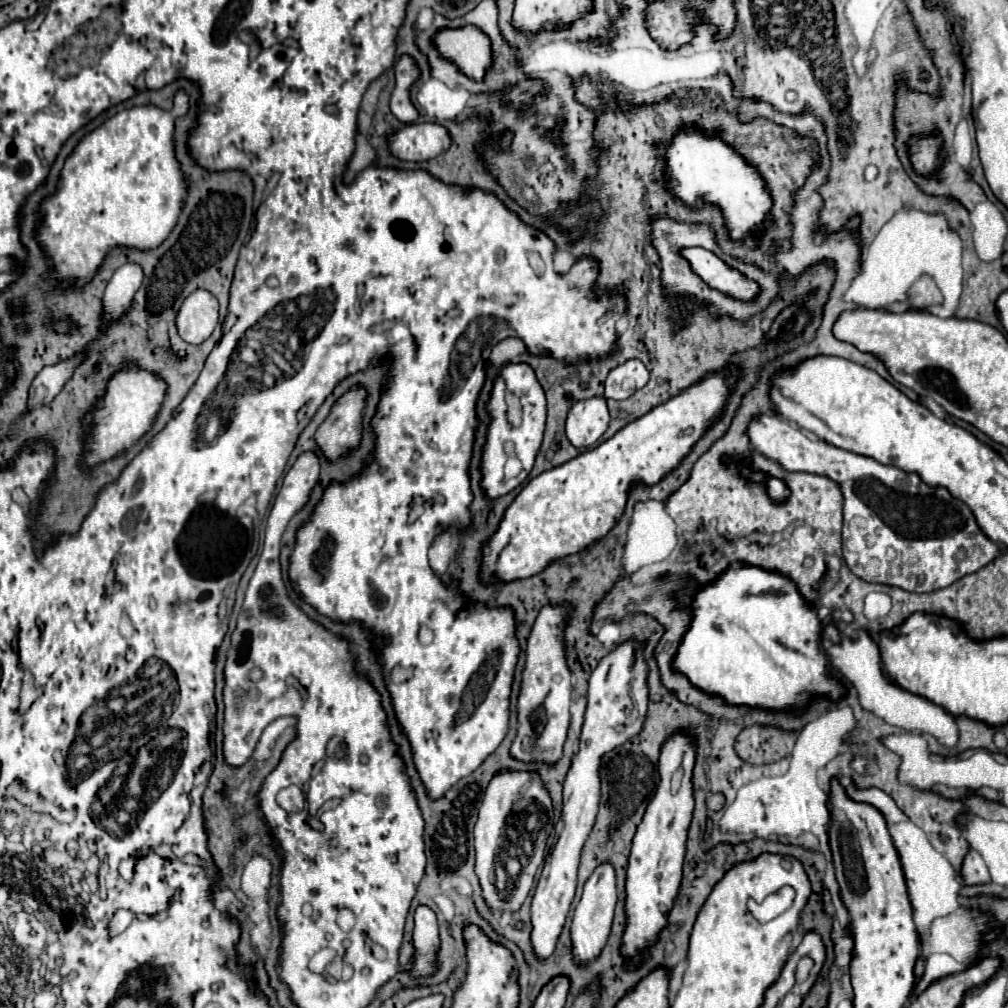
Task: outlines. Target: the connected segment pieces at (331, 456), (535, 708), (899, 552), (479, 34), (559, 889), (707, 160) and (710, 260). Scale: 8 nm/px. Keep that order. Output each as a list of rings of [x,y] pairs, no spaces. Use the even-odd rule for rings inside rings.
[[[364,390],[348,392],[334,404],[330,416],[318,428],[316,442],[328,460],[336,460],[360,444],[362,408]]]
[[[546,606],[540,610],[526,646],[526,664],[522,670],[522,684],[518,694],[518,734],[510,746],[510,756],[524,762],[540,762],[556,766],[562,758],[562,748],[568,736],[570,724],[570,696],[572,696],[572,674],[566,666],[562,624],[566,610],[562,606]]]
[[[774,410],[754,416],[746,428],[746,436],[754,452],[778,462],[784,470],[820,474],[838,484],[844,496],[844,560],[846,566],[866,582],[898,586],[908,592],[932,592],[938,588],[946,588],[958,578],[980,570],[1002,552],[1002,548],[978,528],[972,510],[962,500],[954,498],[946,488],[932,488],[924,484],[918,474],[908,474],[904,470],[898,470],[896,466],[880,464],[874,458],[854,454],[818,438],[812,440],[800,426],[780,418]]]
[[[476,26],[440,28],[432,34],[440,58],[452,62],[462,74],[474,82],[482,82],[494,64],[490,36]]]
[[[624,642],[604,656],[590,676],[588,686],[588,706],[584,716],[584,726],[580,734],[580,746],[572,758],[570,772],[564,780],[564,810],[556,826],[556,844],[546,856],[544,870],[540,874],[534,898],[532,898],[532,948],[536,958],[546,960],[552,956],[558,936],[562,932],[564,920],[568,916],[570,904],[576,892],[576,872],[580,862],[580,850],[594,826],[600,800],[600,758],[614,746],[624,744],[636,736],[642,728],[648,704],[646,688],[646,664],[642,660],[640,648],[632,642]]]
[[[698,130],[680,132],[676,134],[674,142],[666,146],[666,158],[670,176],[676,180],[672,192],[690,206],[698,200],[718,202],[732,238],[742,240],[762,224],[764,214],[770,210],[772,204],[768,190],[764,188],[764,180],[720,138],[704,138],[704,134],[700,134]]]
[[[694,246],[694,248],[680,248],[678,254],[688,260],[694,274],[702,278],[706,286],[712,290],[722,292],[724,296],[738,300],[738,302],[752,302],[760,296],[760,286],[756,280],[748,278],[744,272],[728,266],[722,258],[714,252]]]

